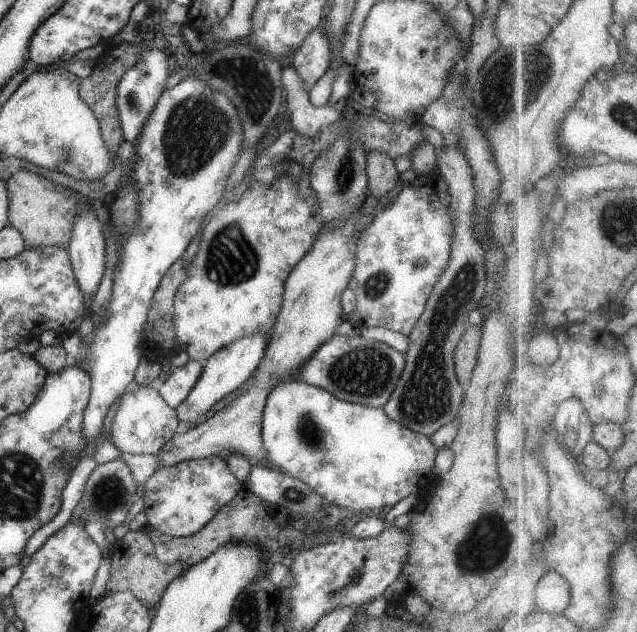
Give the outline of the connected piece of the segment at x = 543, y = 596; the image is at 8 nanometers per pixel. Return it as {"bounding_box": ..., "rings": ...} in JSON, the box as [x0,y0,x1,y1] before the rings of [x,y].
{"bounding_box":[537,571,572,614],"rings":[[[558,571],[546,573],[537,588],[539,611],[565,614],[572,602],[571,582]]]}

